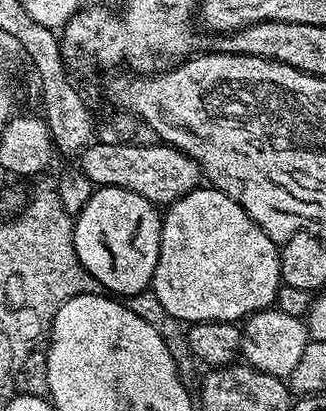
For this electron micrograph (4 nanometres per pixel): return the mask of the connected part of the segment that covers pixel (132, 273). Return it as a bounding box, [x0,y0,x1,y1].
[74,187,161,296]

